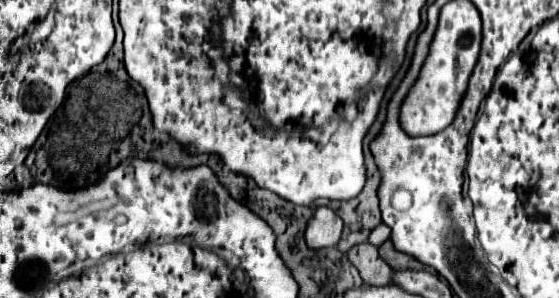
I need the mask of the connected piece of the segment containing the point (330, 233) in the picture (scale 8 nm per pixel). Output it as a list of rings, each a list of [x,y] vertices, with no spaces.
[[[317,207],[305,229],[305,243],[311,249],[337,245],[343,231],[343,221],[329,207]]]

